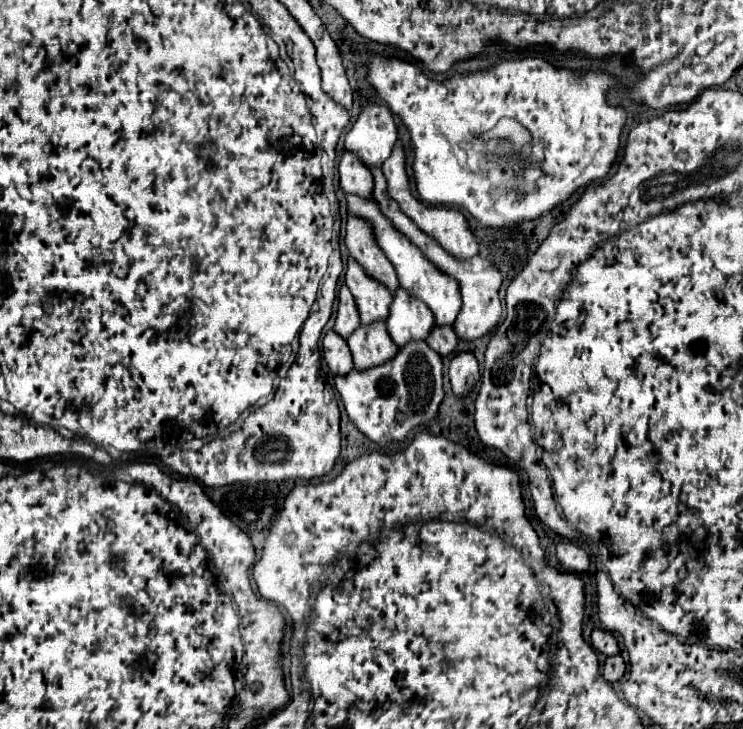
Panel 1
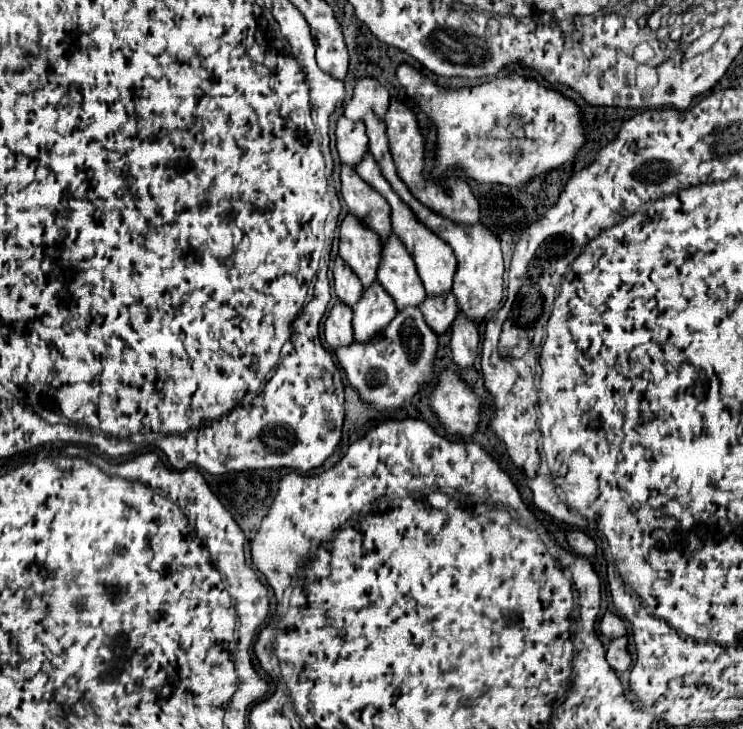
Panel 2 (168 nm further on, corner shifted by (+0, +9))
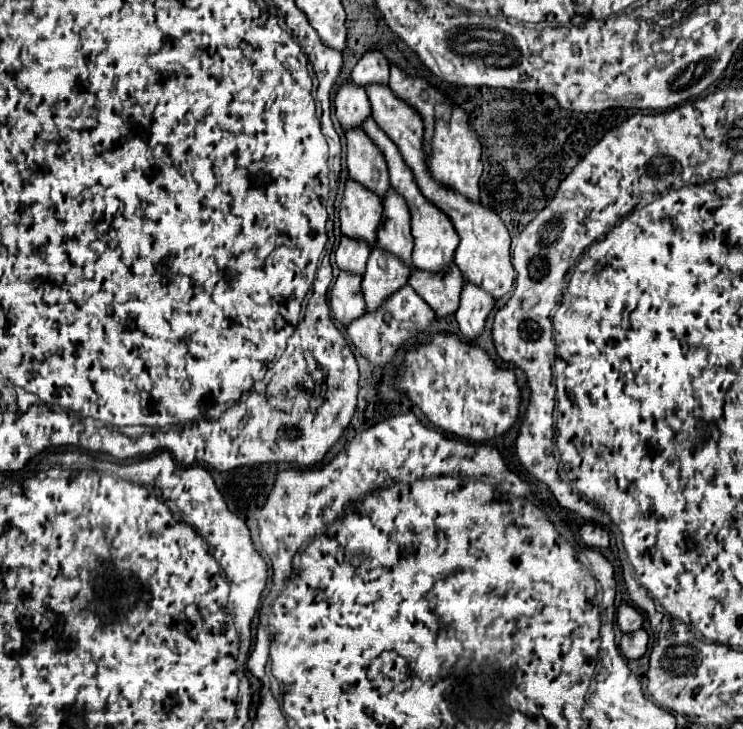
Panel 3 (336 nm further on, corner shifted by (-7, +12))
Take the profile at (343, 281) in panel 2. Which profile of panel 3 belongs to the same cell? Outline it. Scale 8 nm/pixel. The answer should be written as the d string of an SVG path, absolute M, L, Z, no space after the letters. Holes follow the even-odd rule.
M342 236L338 250L336 250L336 264L344 272L362 276L366 272L368 256L370 256L370 248L366 248L366 244L362 244L360 240L350 240Z

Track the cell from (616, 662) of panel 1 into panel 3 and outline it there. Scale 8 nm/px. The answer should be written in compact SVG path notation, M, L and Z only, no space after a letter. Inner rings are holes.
M638 630L634 634L624 634L620 640L620 652L626 660L638 660L646 654L648 634L646 630Z

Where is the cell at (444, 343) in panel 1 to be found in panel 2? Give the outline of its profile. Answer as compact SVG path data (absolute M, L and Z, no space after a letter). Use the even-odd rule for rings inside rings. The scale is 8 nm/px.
M451 291L447 295L439 295L439 299L427 295L427 299L419 305L419 309L425 315L427 325L439 335L451 327L453 319L459 313L459 307L455 303L455 295L451 295Z

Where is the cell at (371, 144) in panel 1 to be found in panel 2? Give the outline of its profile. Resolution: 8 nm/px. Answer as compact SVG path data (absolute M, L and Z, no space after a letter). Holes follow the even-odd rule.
M367 77L357 81L351 99L345 103L345 115L351 121L363 121L365 113L371 109L377 117L383 119L387 113L387 107L389 107L387 89L379 81Z

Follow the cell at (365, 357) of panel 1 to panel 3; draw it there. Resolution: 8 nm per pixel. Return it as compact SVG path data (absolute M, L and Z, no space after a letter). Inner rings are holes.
M374 248L368 258L366 276L362 278L366 310L376 312L394 292L406 286L406 282L406 268L402 268L394 256L386 256L386 252L378 252L378 248Z

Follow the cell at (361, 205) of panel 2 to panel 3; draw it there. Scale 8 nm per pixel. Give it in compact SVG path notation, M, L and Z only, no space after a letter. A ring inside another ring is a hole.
M346 132L346 166L348 178L358 180L360 186L376 192L380 198L390 190L390 180L386 172L386 160L370 140L366 140L364 132Z

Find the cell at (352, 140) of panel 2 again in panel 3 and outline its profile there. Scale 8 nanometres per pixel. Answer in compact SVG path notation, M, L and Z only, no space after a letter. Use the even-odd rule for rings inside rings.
M350 82L340 86L334 106L336 106L336 118L340 120L344 130L360 128L364 124L364 120L372 114L366 90L354 88L354 84L350 84Z

